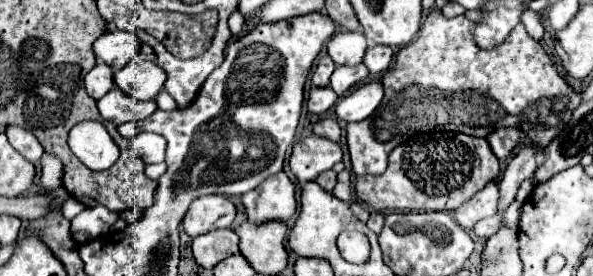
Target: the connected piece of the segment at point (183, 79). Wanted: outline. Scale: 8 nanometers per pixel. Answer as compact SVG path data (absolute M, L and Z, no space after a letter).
M223 29L223 37L213 37L211 47L193 59L177 59L167 49L155 49L157 63L167 73L165 89L179 103L179 109L187 107L197 97L203 81L223 63L223 53L231 37L231 29Z

